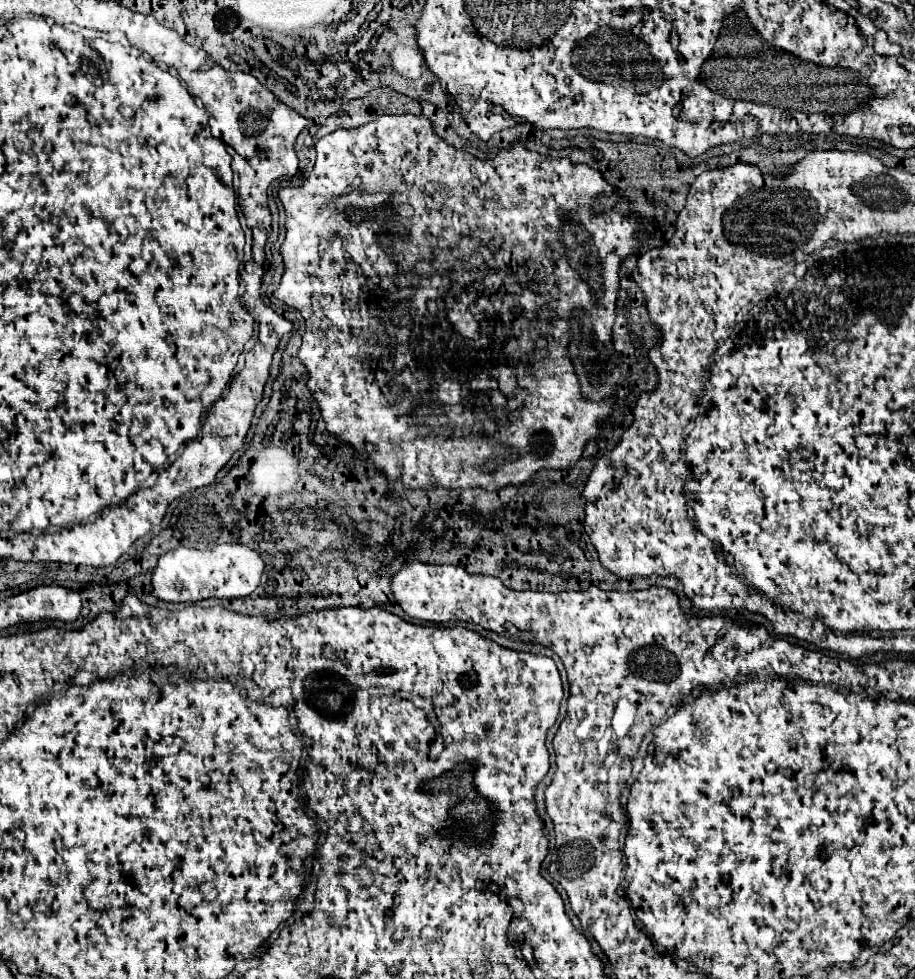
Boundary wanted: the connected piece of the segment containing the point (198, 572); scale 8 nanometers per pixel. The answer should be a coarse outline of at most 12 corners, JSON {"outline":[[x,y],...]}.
{"outline":[[243,544],[159,558],[165,602],[243,598],[265,562]]}

